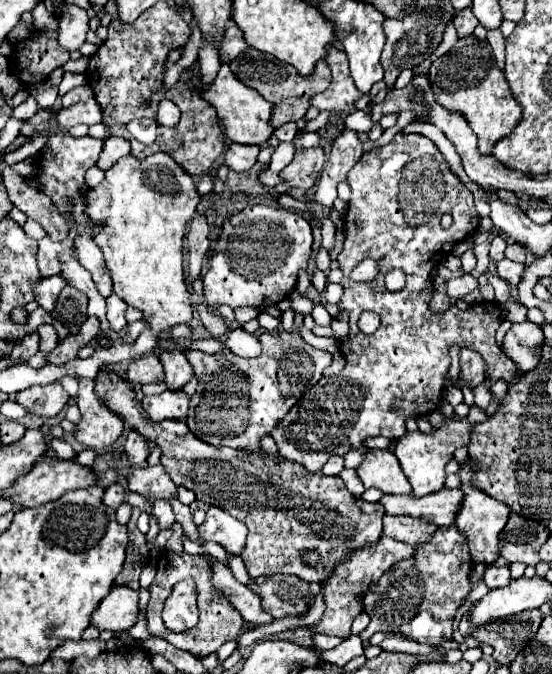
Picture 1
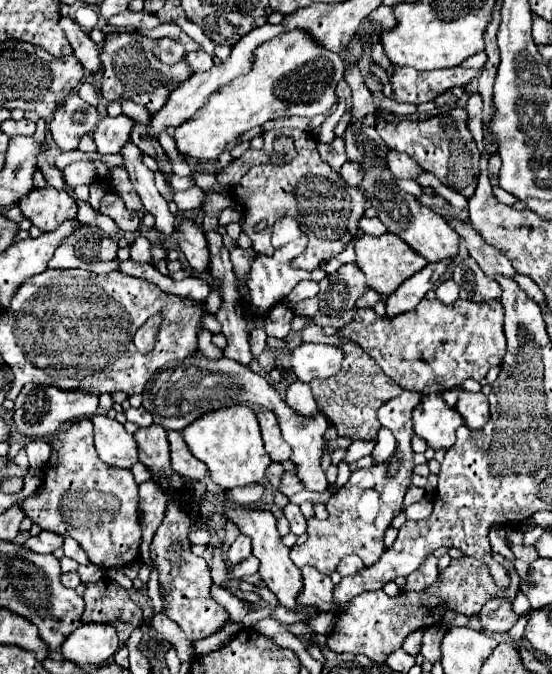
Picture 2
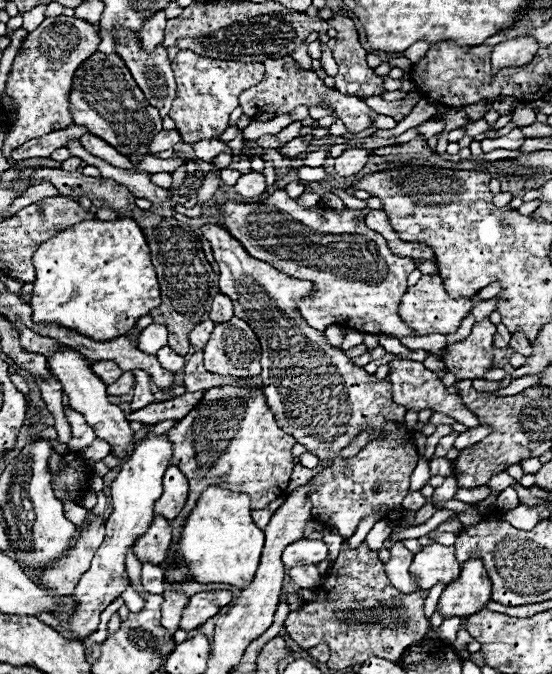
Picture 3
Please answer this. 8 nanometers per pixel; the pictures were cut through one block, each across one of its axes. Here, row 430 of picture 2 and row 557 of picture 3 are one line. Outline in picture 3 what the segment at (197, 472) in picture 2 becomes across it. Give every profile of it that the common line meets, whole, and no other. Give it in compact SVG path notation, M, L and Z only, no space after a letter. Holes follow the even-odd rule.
M210 388L206 390L200 404L180 422L176 422L168 432L168 442L172 444L170 464L178 466L188 478L190 492L184 510L170 520L172 524L172 546L166 558L164 570L170 568L178 554L178 540L184 528L184 520L196 506L200 494L208 486L220 486L232 492L244 492L250 496L252 508L266 508L272 500L282 496L284 488L290 482L294 468L292 446L296 440L288 436L282 428L276 426L274 414L268 408L260 388Z

